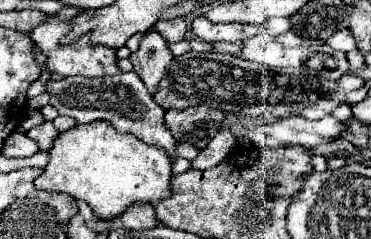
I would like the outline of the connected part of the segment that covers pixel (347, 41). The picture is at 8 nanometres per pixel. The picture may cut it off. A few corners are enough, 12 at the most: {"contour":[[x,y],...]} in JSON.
{"contour":[[347,29],[335,31],[321,43],[343,51],[355,49],[355,39]]}

